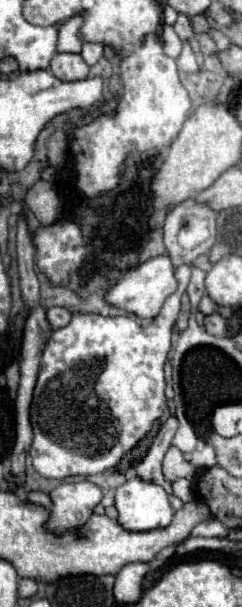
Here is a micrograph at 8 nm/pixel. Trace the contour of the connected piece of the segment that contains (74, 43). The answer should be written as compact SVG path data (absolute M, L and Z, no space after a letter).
M73 17L71 21L59 27L59 41L57 41L59 53L79 53L81 51L81 45L83 45L83 41L79 39L81 23L83 23L81 17Z

